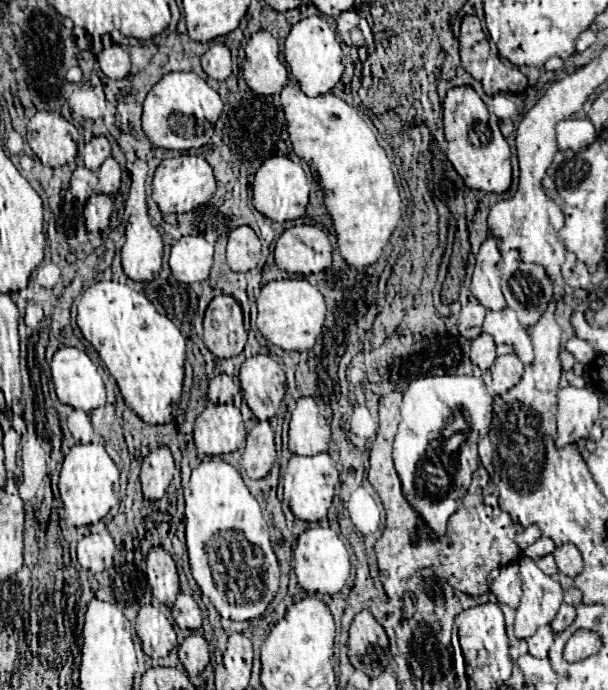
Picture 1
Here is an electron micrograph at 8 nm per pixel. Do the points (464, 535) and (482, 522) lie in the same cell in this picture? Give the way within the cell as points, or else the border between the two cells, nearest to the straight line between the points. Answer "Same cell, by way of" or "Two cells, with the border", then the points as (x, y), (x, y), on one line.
Same cell, by way of (479, 537)

